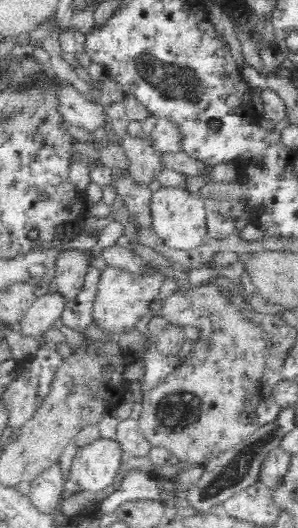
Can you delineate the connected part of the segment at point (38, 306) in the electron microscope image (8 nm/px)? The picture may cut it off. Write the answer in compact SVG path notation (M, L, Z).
M46 290L38 294L38 298L25 312L17 329L28 337L42 337L56 322L60 321L65 303L64 297L55 290Z

